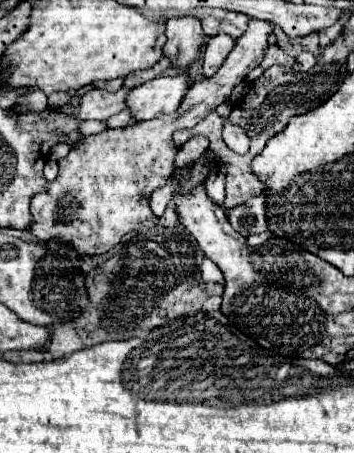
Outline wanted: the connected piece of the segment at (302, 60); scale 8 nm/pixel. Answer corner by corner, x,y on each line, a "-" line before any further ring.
303,52
303,54
297,56
297,60
295,60
295,64
293,64
293,70
295,70
295,72
307,72
307,70
311,70
313,66
315,66
315,56
309,54
309,52

